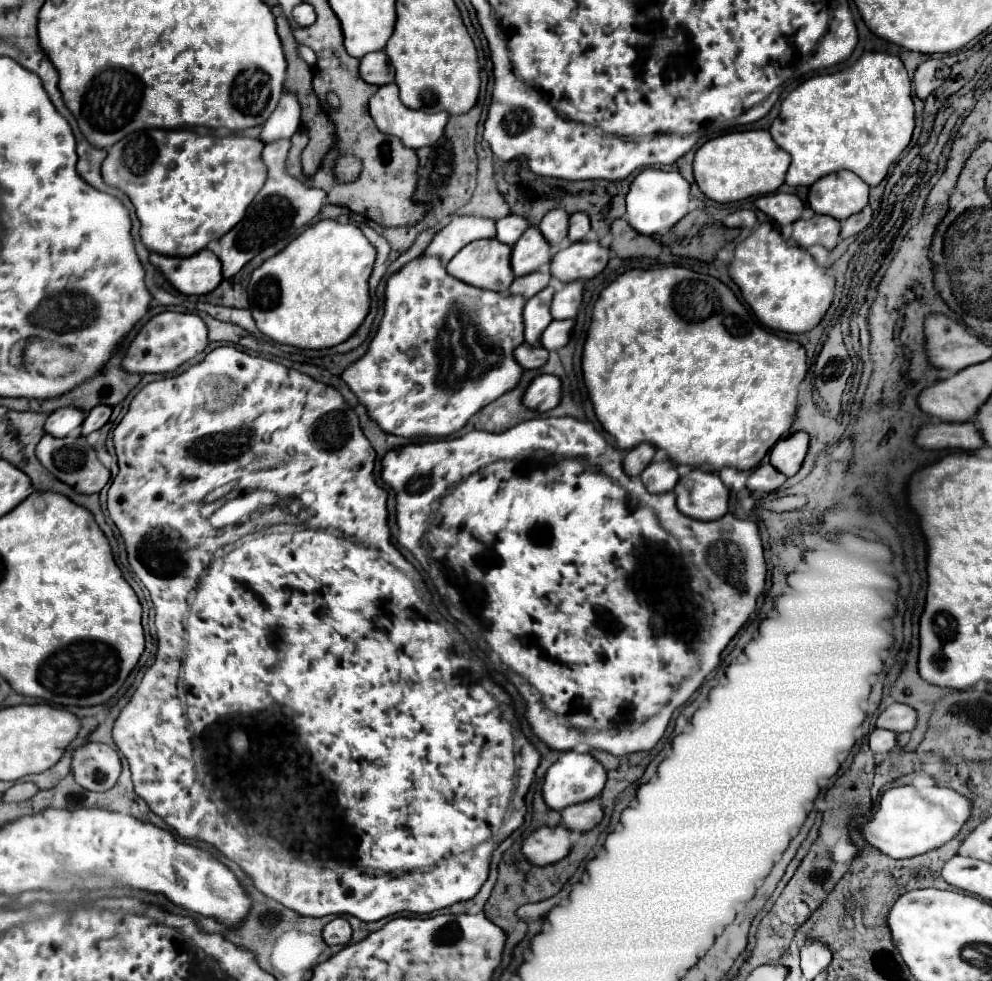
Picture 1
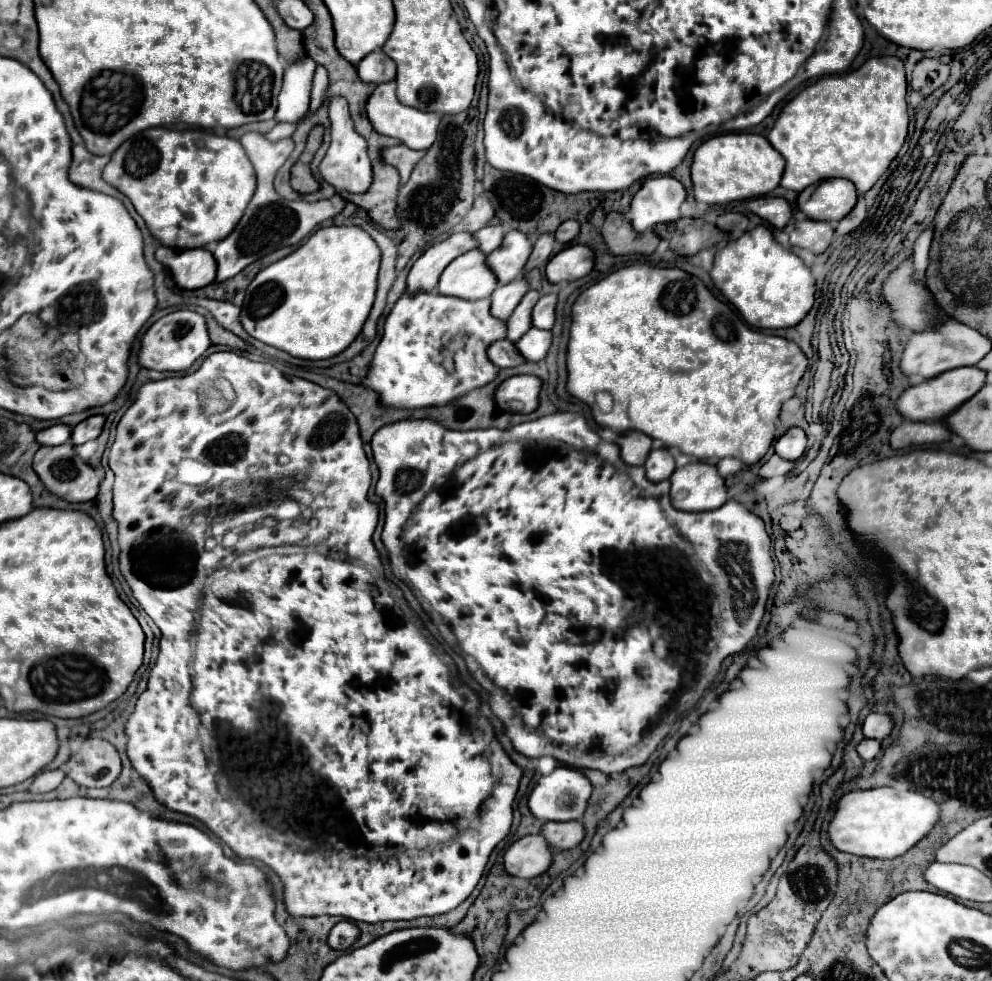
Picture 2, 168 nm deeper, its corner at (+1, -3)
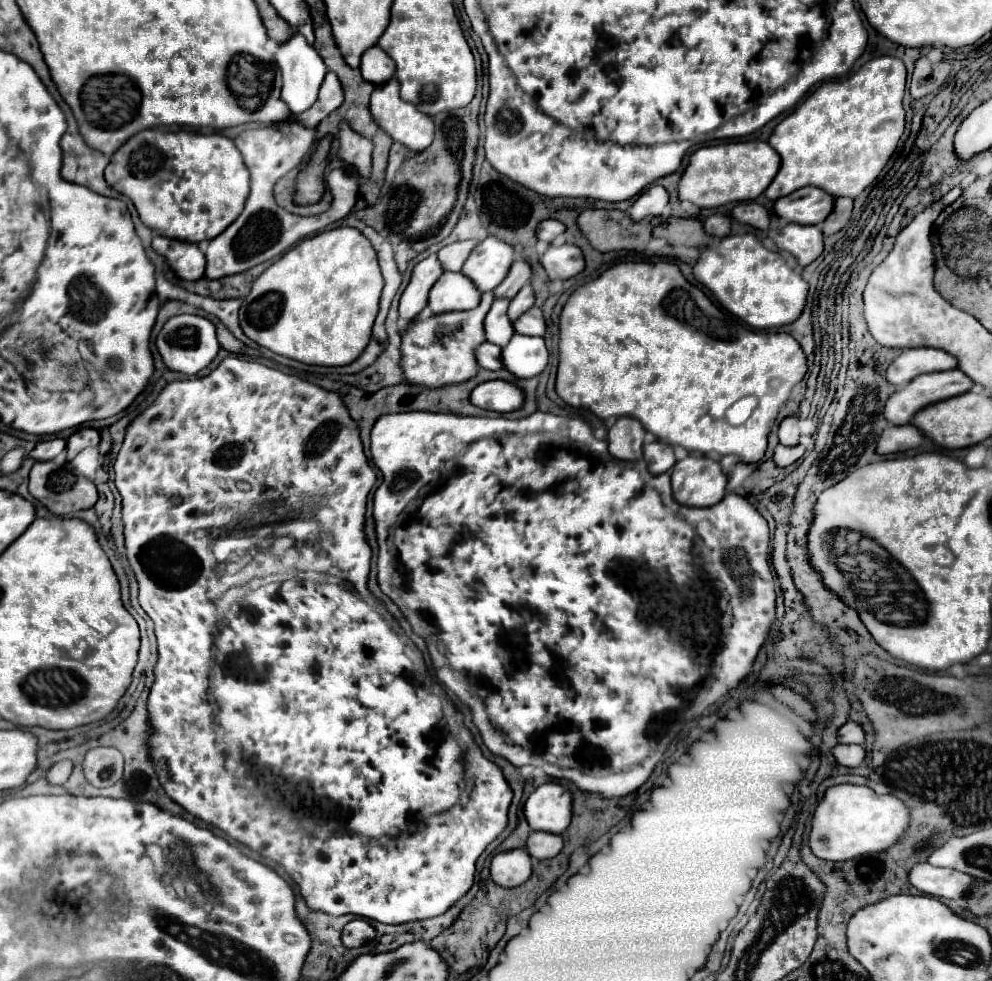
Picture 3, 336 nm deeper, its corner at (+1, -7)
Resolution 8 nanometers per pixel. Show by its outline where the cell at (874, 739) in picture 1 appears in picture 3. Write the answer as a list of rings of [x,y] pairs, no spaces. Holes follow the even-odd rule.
[[[838,744],[834,748],[834,756],[838,760],[838,764],[842,766],[862,766],[866,760],[866,750],[862,746],[846,746],[846,744]]]

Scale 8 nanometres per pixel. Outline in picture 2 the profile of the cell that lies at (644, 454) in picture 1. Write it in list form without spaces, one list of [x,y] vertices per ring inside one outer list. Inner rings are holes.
[[[630,430],[630,432],[620,434],[616,444],[620,448],[622,460],[630,466],[642,466],[648,458],[648,452],[652,450],[652,438],[638,432],[638,430]]]

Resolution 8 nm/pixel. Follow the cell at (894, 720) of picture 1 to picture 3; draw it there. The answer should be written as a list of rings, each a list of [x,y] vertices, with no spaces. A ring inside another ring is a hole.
[[[846,722],[840,728],[840,742],[842,744],[864,744],[866,742],[866,732],[864,732],[862,724]]]

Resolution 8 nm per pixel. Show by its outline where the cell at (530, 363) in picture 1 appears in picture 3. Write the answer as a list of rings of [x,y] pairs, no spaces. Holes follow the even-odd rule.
[[[484,342],[476,348],[476,360],[482,368],[486,370],[502,370],[504,364],[500,364],[500,346],[496,344],[490,344],[490,342]]]

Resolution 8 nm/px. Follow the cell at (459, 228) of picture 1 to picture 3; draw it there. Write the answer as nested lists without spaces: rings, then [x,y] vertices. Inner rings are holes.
[[[430,254],[428,258],[424,258],[422,262],[418,262],[414,266],[412,278],[400,298],[400,318],[402,320],[410,320],[420,314],[420,310],[428,302],[428,292],[430,292],[432,284],[440,278],[442,272],[444,272],[444,268],[440,266],[436,254]]]

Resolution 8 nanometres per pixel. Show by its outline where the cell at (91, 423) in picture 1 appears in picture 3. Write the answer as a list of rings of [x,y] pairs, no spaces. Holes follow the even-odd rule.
[[[80,428],[76,430],[70,438],[68,438],[68,460],[72,460],[80,450],[88,448],[88,446],[98,446],[100,442],[100,432],[94,428]]]

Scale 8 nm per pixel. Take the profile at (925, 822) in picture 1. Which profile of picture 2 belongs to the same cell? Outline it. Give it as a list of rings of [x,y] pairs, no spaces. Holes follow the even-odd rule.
[[[872,788],[846,792],[836,802],[836,812],[828,824],[830,844],[854,856],[896,858],[910,850],[938,822],[938,804],[920,792],[900,792],[894,788]]]

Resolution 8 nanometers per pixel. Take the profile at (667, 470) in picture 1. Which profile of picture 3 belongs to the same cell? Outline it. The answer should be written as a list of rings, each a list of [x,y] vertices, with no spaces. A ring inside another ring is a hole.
[[[664,442],[646,444],[646,446],[644,446],[644,460],[646,460],[646,464],[648,464],[648,470],[650,470],[652,474],[656,474],[656,476],[668,472],[668,470],[676,464],[672,446],[670,446],[670,444],[664,444]]]

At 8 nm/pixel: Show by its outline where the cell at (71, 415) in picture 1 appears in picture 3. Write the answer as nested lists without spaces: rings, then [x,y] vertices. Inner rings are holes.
[[[52,438],[52,440],[42,440],[36,444],[36,448],[28,454],[34,460],[52,460],[56,458],[62,450],[66,448],[66,440],[62,438]]]

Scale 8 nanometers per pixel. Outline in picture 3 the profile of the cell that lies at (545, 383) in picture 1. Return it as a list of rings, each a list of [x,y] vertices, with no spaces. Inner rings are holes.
[[[492,380],[492,382],[478,384],[476,390],[472,390],[470,400],[478,408],[506,414],[506,412],[514,412],[514,410],[522,408],[524,390],[512,382]]]

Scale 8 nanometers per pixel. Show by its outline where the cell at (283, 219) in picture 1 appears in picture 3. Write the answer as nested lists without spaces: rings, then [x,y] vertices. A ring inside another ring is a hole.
[[[294,120],[280,122],[276,126],[268,128],[256,128],[256,130],[244,130],[236,140],[236,148],[242,152],[244,164],[250,170],[250,196],[246,200],[244,212],[232,222],[220,236],[210,240],[208,256],[206,256],[206,278],[208,280],[220,280],[224,276],[232,276],[238,272],[246,272],[256,264],[262,264],[266,260],[272,260],[286,250],[290,250],[298,240],[312,236],[332,222],[344,218],[356,204],[356,192],[358,192],[358,178],[346,176],[346,169],[341,167],[329,173],[326,183],[332,185],[330,190],[334,196],[330,210],[322,212],[320,216],[298,216],[284,208],[278,208],[272,196],[272,188],[278,178],[282,178],[290,168],[298,166],[302,158],[312,150],[312,144],[316,140],[316,132],[300,126]]]

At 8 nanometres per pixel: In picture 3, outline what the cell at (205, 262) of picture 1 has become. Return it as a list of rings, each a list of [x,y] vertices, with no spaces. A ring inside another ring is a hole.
[[[156,236],[152,240],[152,246],[160,256],[168,260],[170,268],[176,272],[178,278],[188,282],[204,278],[204,254],[196,244]]]

